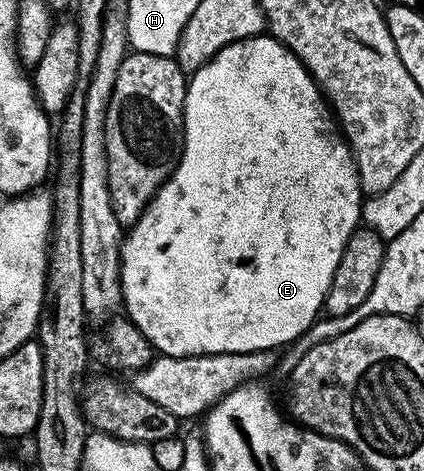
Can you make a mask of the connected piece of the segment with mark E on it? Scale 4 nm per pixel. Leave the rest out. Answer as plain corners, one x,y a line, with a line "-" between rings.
270,34
250,36
248,40
238,40
221,49
212,60
202,64
190,77
187,85
187,97
185,98
185,110
183,111
183,153
179,155
179,162
175,165
175,171
171,173
171,179
163,183
157,190
157,194
144,208
141,218
136,224
130,225
129,231
123,238
123,249
121,250
121,290
123,291
122,307
127,308
126,315
132,324
141,330
143,337
151,343
156,353
165,356
212,356
216,352
256,352
257,350
279,350
284,346
294,343
298,336
320,315
321,309
327,302
327,291
333,282
333,274
337,270
337,262
341,262
341,254
345,250
345,242
354,234
356,228
360,227
363,215
363,204
365,193
351,148
315,80
307,73
307,67
290,52
285,45

